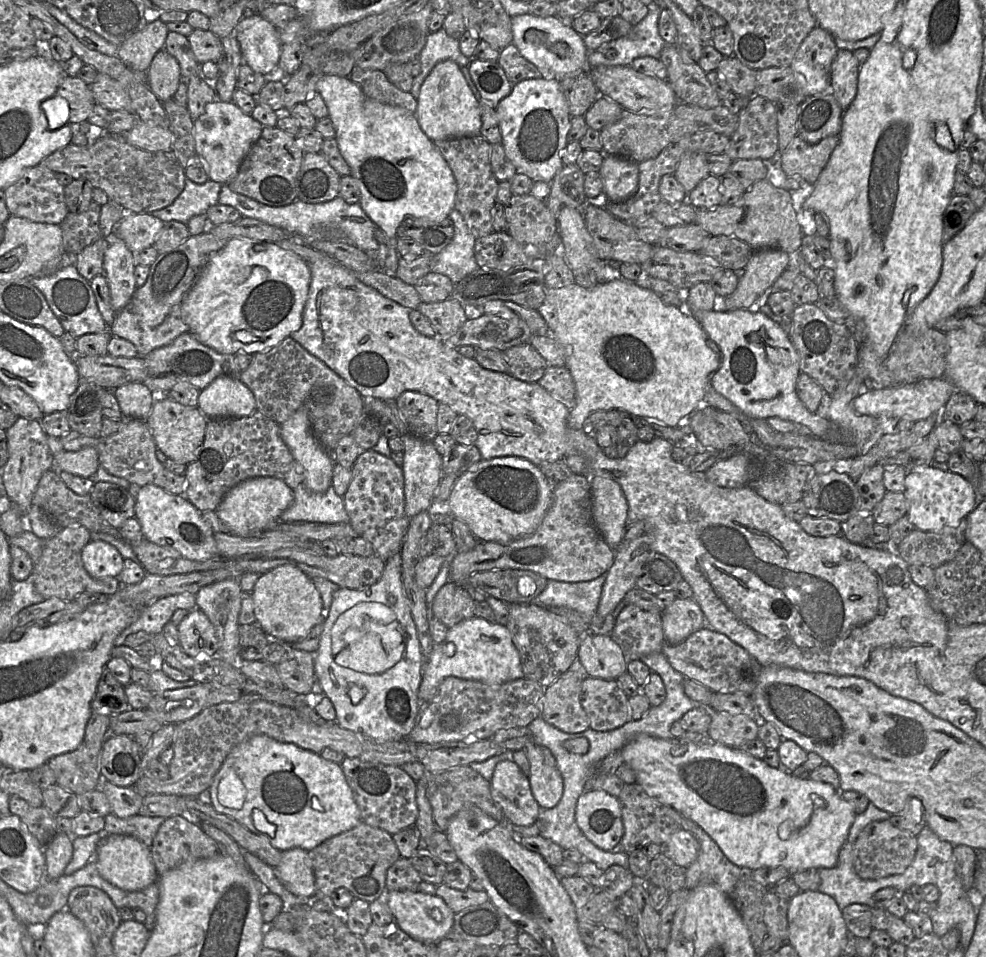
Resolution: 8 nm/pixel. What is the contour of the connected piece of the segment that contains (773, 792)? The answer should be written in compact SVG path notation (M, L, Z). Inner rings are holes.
M640 735L627 742L620 752L624 764L634 771L636 784L640 785L649 796L671 806L699 825L717 843L725 856L742 869L756 870L761 867L782 866L790 873L794 873L808 869L832 868L838 863L840 850L847 842L850 828L857 814L853 806L842 798L840 790L831 784L797 777L789 770L781 767L773 768L763 759L755 758L738 748L732 748L719 742L708 741L704 744L694 744L684 743L679 738L662 739L650 735Z

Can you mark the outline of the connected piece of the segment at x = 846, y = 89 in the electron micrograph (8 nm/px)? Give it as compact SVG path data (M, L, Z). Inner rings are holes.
M845 49L838 51L831 65L830 90L843 112L856 96L859 68L853 53Z

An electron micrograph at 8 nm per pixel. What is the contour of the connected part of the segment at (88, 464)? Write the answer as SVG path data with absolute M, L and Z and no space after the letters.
M85 447L79 451L62 451L54 456L51 470L64 471L83 478L91 476L99 468L99 457L96 447Z

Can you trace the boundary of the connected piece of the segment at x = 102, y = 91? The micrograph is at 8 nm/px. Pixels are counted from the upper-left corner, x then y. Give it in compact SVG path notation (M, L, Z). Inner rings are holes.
M126 68L123 75L117 80L98 73L95 81L90 85L95 103L102 105L109 111L132 112L132 101L124 86L133 81L140 81L148 87L146 72L133 71Z

